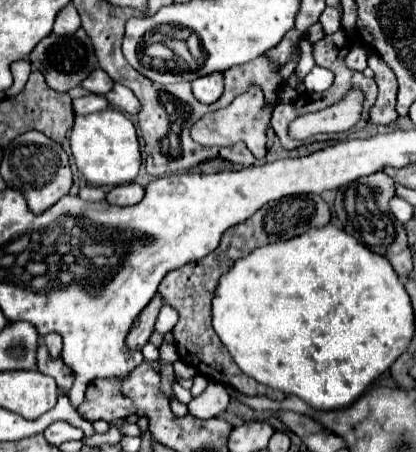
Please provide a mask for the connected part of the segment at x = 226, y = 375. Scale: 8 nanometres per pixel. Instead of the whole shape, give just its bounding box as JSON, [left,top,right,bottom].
[159,195,331,401]

